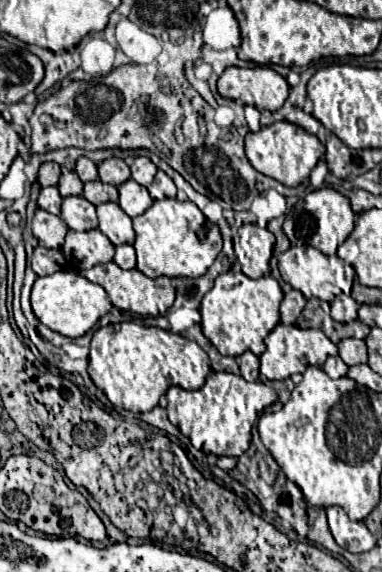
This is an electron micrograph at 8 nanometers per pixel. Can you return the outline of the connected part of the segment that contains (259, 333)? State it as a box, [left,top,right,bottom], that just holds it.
[200,265,282,355]

